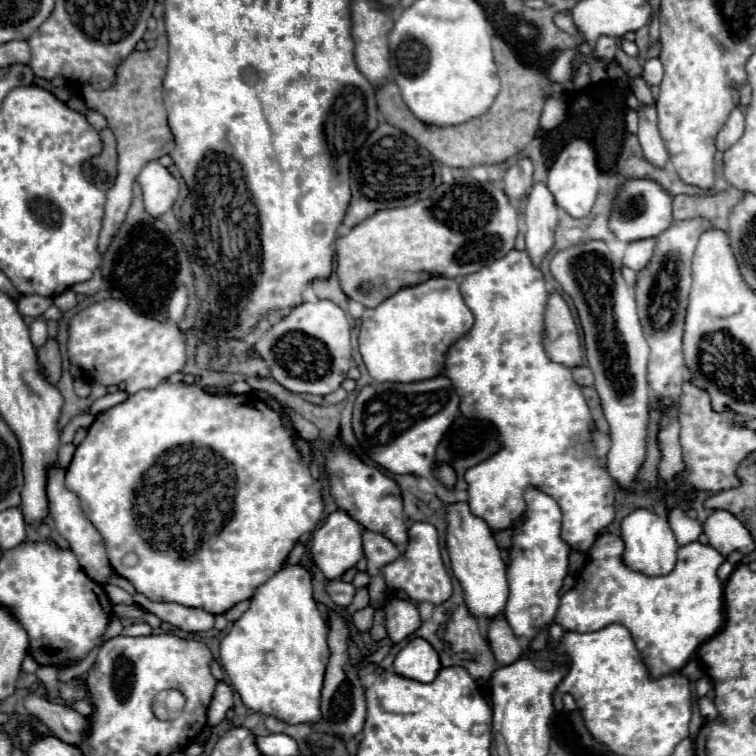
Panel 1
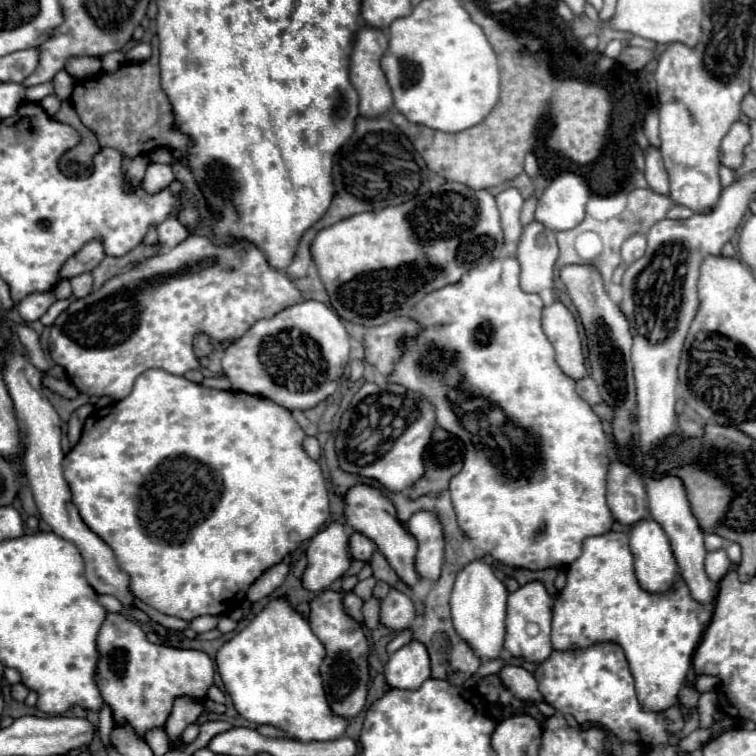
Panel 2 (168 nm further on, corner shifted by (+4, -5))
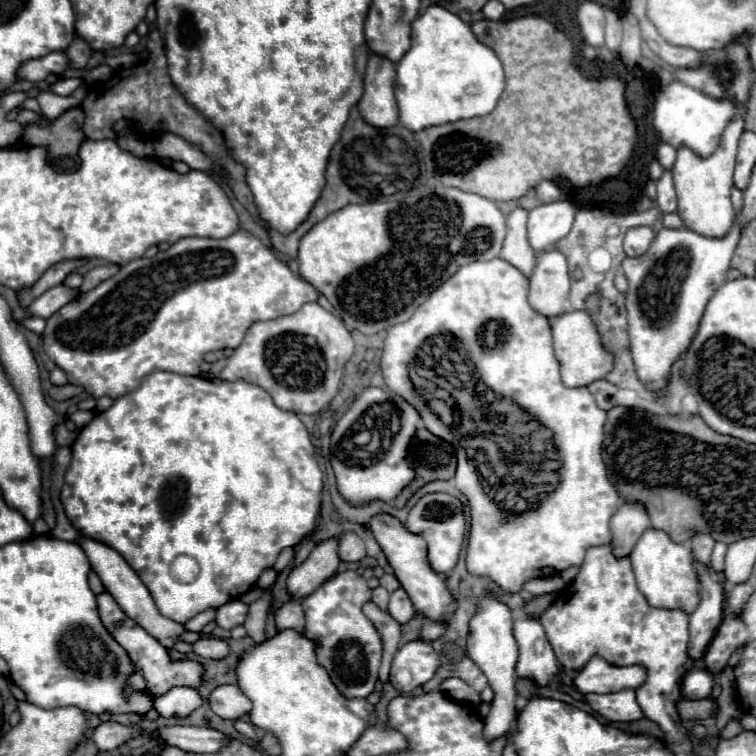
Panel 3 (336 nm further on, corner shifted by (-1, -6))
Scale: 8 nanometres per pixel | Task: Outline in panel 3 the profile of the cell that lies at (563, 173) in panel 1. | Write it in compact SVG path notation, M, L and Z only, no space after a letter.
M559 199L555 203L531 209L527 221L531 247L535 251L553 247L559 239L563 239L571 231L577 211L579 207L571 199Z

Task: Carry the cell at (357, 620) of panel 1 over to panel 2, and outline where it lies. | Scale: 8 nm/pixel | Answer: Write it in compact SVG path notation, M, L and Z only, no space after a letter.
M372 596L370 600L364 602L364 618L366 618L366 628L376 628L378 622L380 622L380 600L376 596Z

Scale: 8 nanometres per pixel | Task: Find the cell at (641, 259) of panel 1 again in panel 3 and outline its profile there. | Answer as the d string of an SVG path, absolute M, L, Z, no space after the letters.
M635 227L629 229L623 241L623 249L627 257L639 257L643 253L647 253L647 245L651 245L651 237L653 237L653 229L651 227Z

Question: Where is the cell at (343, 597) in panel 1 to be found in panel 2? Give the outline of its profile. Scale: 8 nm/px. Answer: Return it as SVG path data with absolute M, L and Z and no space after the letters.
M348 592L346 598L344 598L344 608L346 608L346 612L348 612L356 622L364 622L362 604L364 604L364 600L358 598L354 592Z

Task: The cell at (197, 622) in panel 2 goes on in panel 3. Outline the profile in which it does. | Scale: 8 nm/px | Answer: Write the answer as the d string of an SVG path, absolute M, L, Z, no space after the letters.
M229 601L227 605L221 605L215 613L215 623L221 629L233 629L241 625L247 617L247 605L243 601Z

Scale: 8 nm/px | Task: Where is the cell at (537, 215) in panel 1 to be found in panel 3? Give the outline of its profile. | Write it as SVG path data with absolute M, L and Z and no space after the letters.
M545 249L537 253L533 275L529 277L529 303L545 317L565 313L569 293L569 271L565 255L557 249Z

